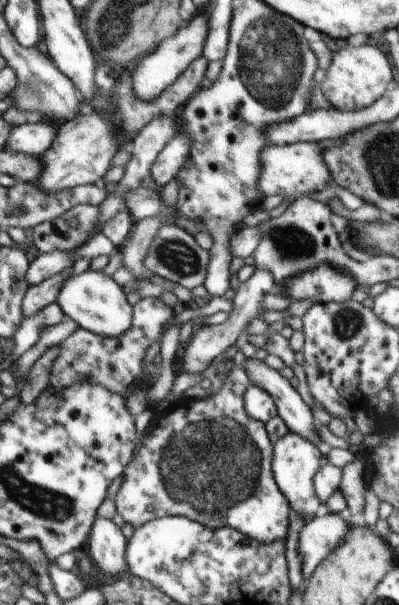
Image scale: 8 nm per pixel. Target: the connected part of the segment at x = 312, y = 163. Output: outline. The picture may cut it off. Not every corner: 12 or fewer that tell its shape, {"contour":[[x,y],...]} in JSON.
{"contour":[[319,142],[263,149],[261,195],[301,197],[333,181]]}

